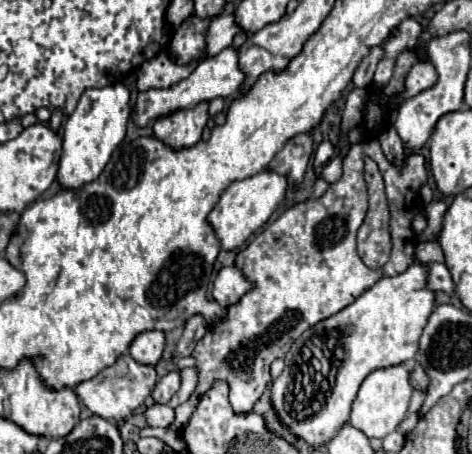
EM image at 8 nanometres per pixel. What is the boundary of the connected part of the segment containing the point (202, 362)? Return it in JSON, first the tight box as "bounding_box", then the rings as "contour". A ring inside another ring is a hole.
{"bounding_box":[176,140,428,430],"contour":[[[364,140],[362,144],[352,144],[348,154],[344,156],[344,174],[338,182],[330,184],[330,188],[320,196],[320,198],[308,198],[306,202],[300,202],[292,208],[288,208],[276,222],[266,226],[244,250],[236,254],[236,268],[250,278],[254,284],[242,298],[240,302],[232,304],[228,308],[228,318],[222,322],[216,322],[214,326],[208,328],[206,336],[196,344],[196,350],[192,356],[196,358],[196,368],[198,368],[198,386],[194,394],[190,396],[188,402],[180,404],[176,408],[176,428],[182,430],[182,424],[190,420],[190,412],[194,412],[194,404],[198,404],[198,398],[202,392],[210,388],[214,380],[226,380],[230,384],[230,404],[234,412],[246,414],[252,410],[254,402],[262,396],[266,390],[266,384],[270,382],[270,364],[274,358],[282,356],[288,352],[290,344],[310,326],[314,326],[318,320],[332,316],[352,304],[358,296],[362,296],[368,288],[372,288],[382,276],[396,276],[398,272],[404,272],[414,260],[416,244],[418,244],[418,234],[410,230],[412,220],[416,214],[422,212],[422,200],[420,200],[420,188],[428,182],[428,170],[426,170],[426,160],[422,154],[408,154],[406,162],[402,168],[390,164],[386,156],[380,150],[378,140]],[[364,156],[376,158],[378,166],[384,174],[386,182],[386,196],[392,206],[392,256],[390,262],[384,264],[380,270],[368,268],[358,252],[356,252],[356,232],[362,226],[362,220],[368,210],[368,196],[366,196],[366,184],[362,176],[362,164]]]}

